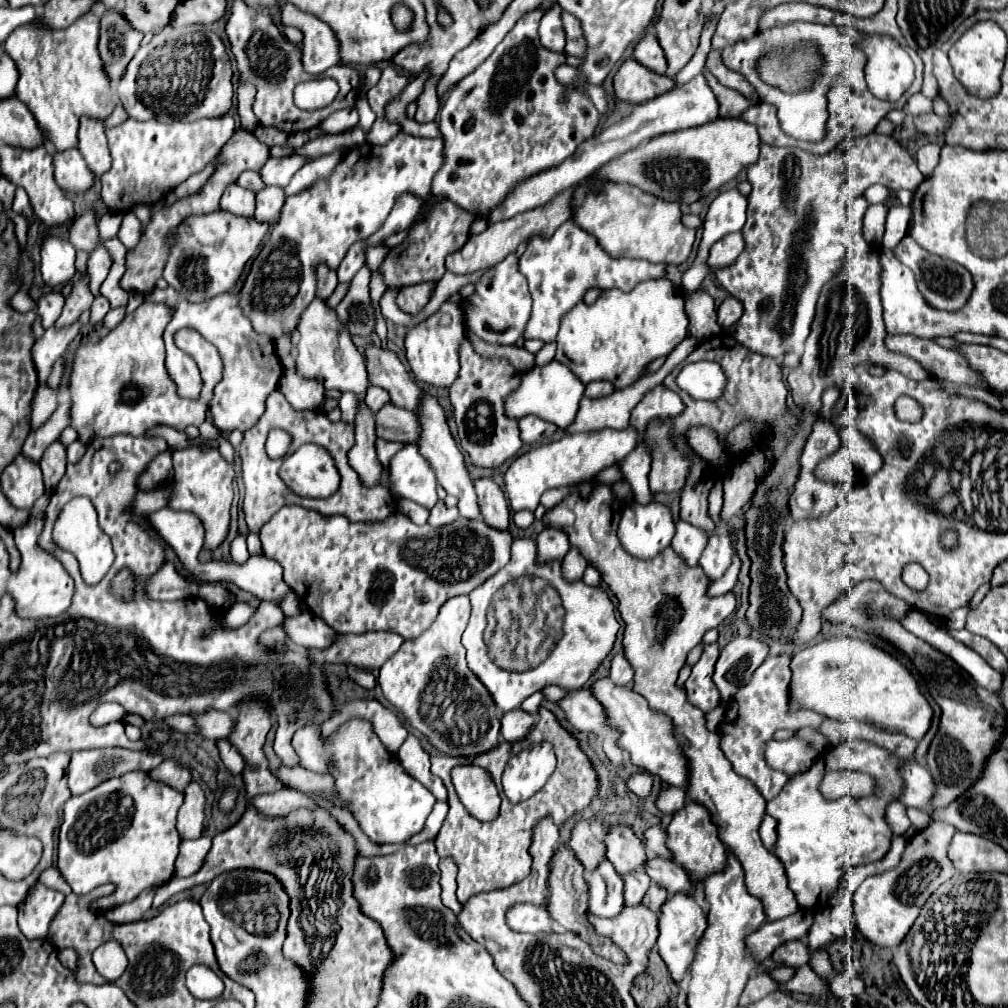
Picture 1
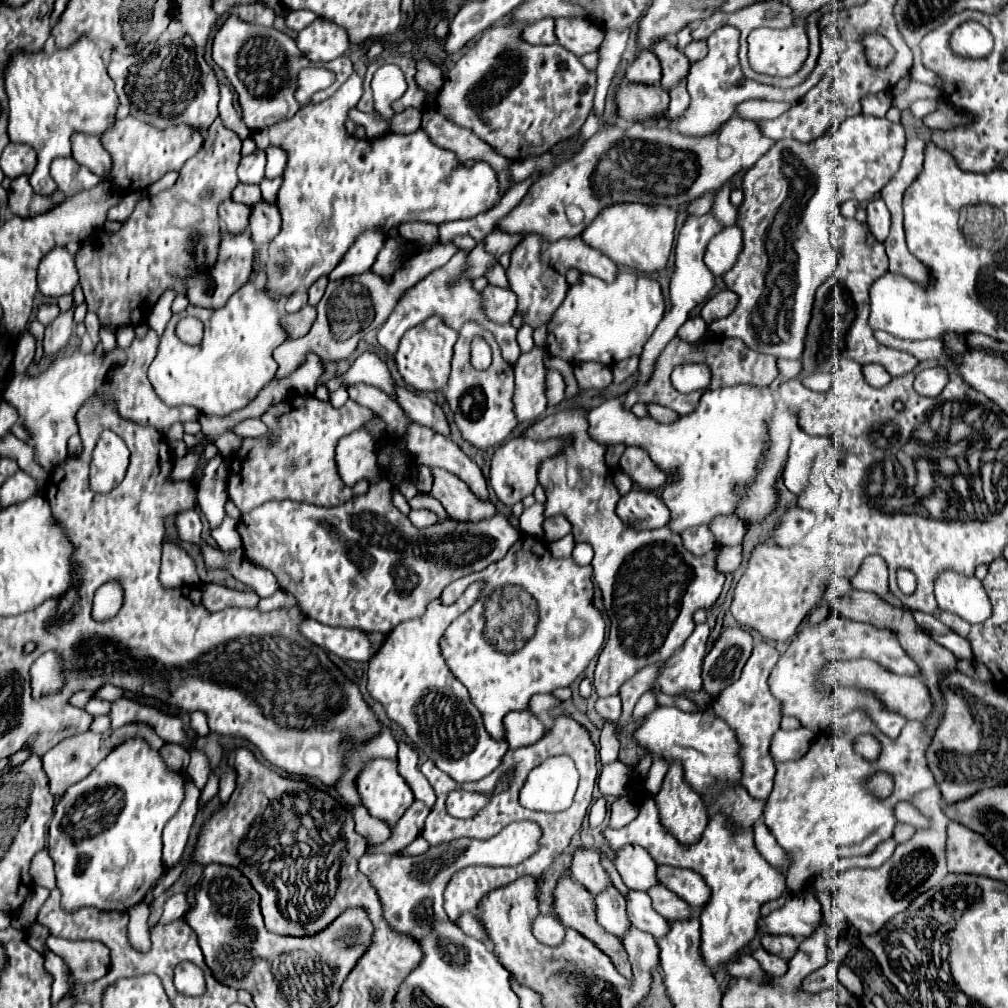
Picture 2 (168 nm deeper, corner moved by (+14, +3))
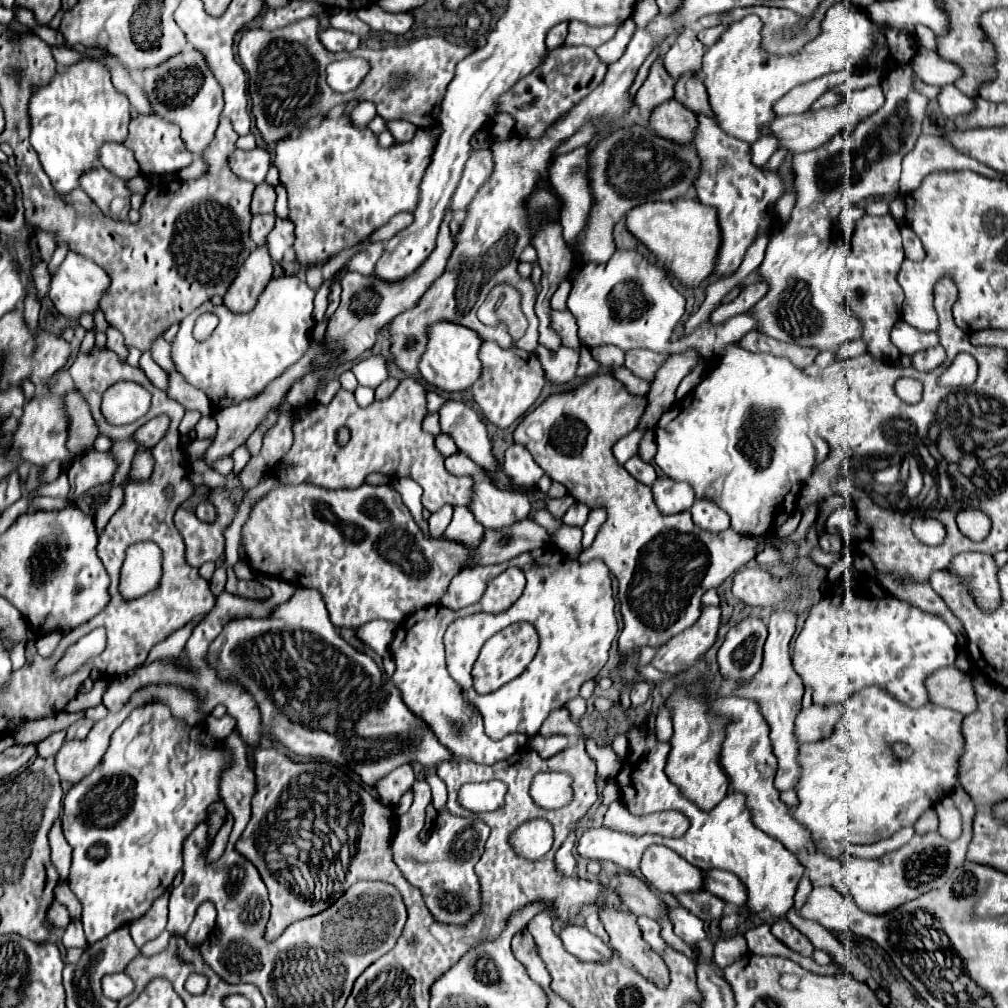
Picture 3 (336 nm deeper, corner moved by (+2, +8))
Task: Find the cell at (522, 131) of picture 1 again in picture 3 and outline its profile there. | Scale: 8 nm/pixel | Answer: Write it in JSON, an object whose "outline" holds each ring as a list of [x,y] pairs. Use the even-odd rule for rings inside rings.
{"outline":[[[558,47],[546,55],[542,67],[532,71],[526,79],[520,79],[500,99],[500,111],[506,111],[516,119],[514,129],[520,137],[542,137],[560,115],[570,111],[590,91],[594,91],[598,83],[602,83],[606,69],[608,65],[602,63],[590,47]]]}

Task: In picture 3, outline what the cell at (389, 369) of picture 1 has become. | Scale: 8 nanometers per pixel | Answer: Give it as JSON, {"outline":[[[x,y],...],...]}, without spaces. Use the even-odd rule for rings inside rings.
{"outline":[[[446,401],[446,405],[440,409],[440,425],[442,425],[442,433],[450,435],[456,443],[458,443],[458,449],[462,453],[466,453],[486,475],[488,479],[502,491],[520,491],[520,493],[526,493],[526,495],[532,495],[536,493],[538,489],[536,487],[526,487],[526,485],[516,485],[510,481],[510,477],[504,473],[504,469],[500,467],[500,463],[496,461],[496,457],[492,455],[492,441],[488,437],[488,429],[484,425],[484,421],[476,415],[474,409],[470,409],[468,405],[460,403],[460,401]]]}

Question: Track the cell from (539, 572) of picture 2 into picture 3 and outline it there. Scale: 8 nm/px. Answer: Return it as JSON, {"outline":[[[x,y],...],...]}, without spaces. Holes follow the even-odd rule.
{"outline":[[[552,543],[532,553],[522,553],[518,559],[510,559],[502,565],[474,565],[464,567],[450,581],[442,603],[476,603],[482,599],[486,583],[500,575],[510,565],[518,567],[526,577],[526,587],[518,603],[500,615],[478,613],[470,617],[456,619],[444,637],[446,661],[452,679],[462,687],[470,705],[478,709],[484,719],[484,733],[490,739],[502,739],[510,733],[524,733],[528,737],[540,731],[540,725],[550,715],[550,711],[564,707],[566,701],[580,693],[584,681],[594,679],[604,663],[608,661],[608,649],[618,633],[618,621],[614,615],[612,583],[608,569],[602,561],[590,561],[580,565],[576,559],[564,557],[554,549]],[[530,621],[540,635],[540,649],[526,671],[514,681],[502,685],[490,695],[478,695],[472,687],[470,671],[472,665],[486,643],[496,631],[508,627],[510,623]]]}

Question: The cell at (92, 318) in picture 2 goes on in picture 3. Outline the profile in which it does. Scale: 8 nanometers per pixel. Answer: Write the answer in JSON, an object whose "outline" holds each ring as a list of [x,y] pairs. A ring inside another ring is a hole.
{"outline":[[[110,327],[108,333],[106,333],[106,337],[108,337],[108,349],[112,349],[122,361],[126,361],[126,357],[128,357],[128,347],[124,345],[124,337],[122,337],[122,333],[120,333],[118,329]]]}

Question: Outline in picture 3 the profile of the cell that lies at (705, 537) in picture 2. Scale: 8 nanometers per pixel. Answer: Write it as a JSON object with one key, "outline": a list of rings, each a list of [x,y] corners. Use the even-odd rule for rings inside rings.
{"outline":[[[696,499],[690,513],[694,523],[698,523],[698,527],[706,531],[724,531],[726,527],[730,527],[728,513],[720,509],[712,499]]]}

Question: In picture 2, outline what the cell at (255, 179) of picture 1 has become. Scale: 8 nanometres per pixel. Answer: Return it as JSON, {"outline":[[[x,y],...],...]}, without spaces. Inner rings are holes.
{"outline":[[[238,184],[232,192],[232,200],[234,202],[242,202],[242,204],[256,204],[260,200],[260,188],[256,184]]]}

